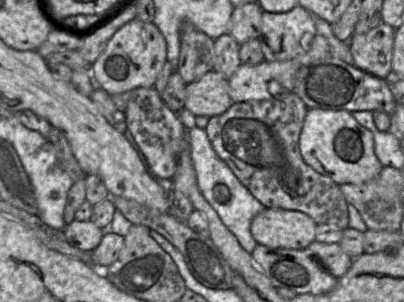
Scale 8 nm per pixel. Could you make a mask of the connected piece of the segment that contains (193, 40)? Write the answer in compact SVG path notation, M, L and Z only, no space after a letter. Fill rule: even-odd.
M188 20L180 23L180 52L176 71L186 84L202 77L214 66L214 39Z

